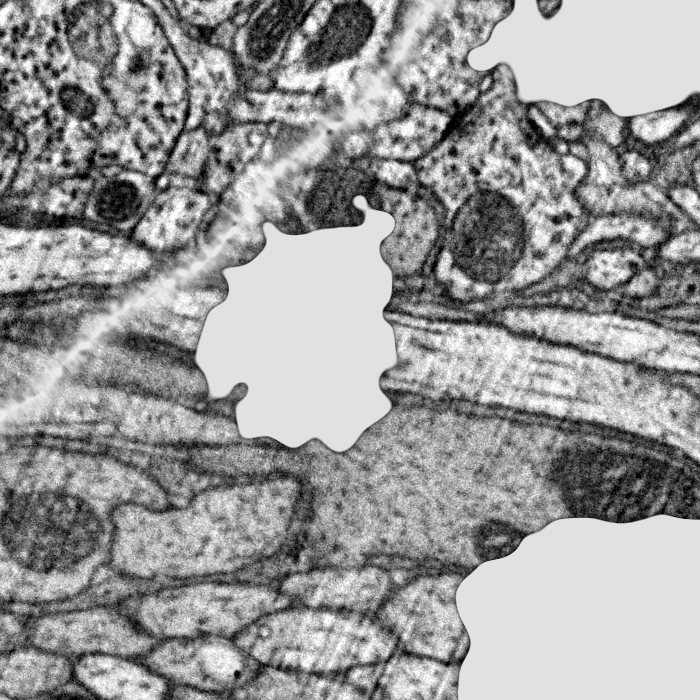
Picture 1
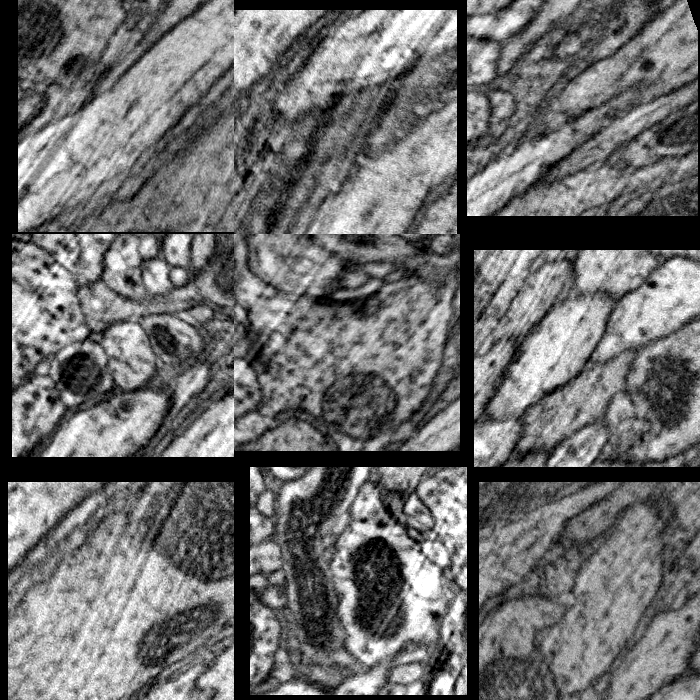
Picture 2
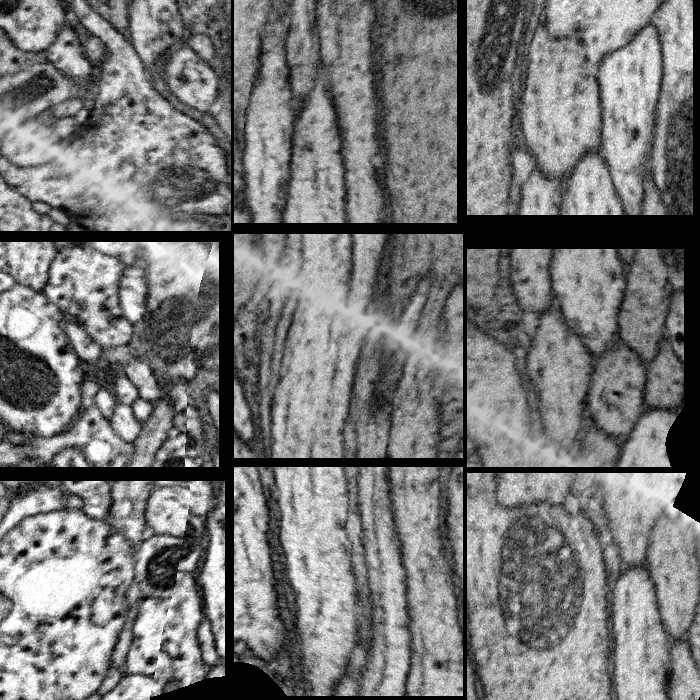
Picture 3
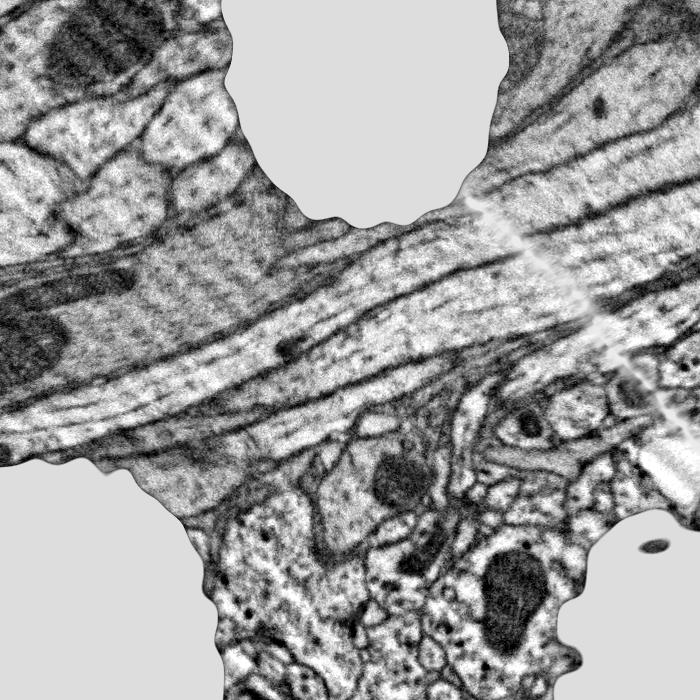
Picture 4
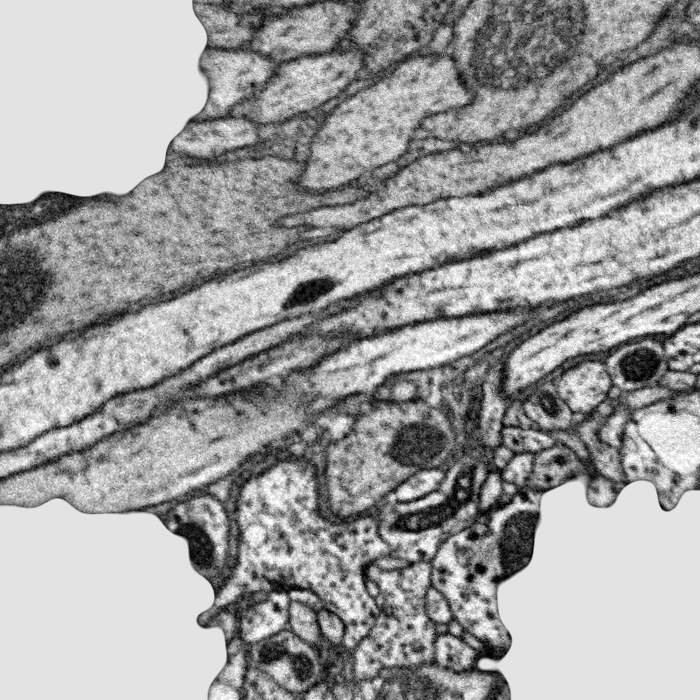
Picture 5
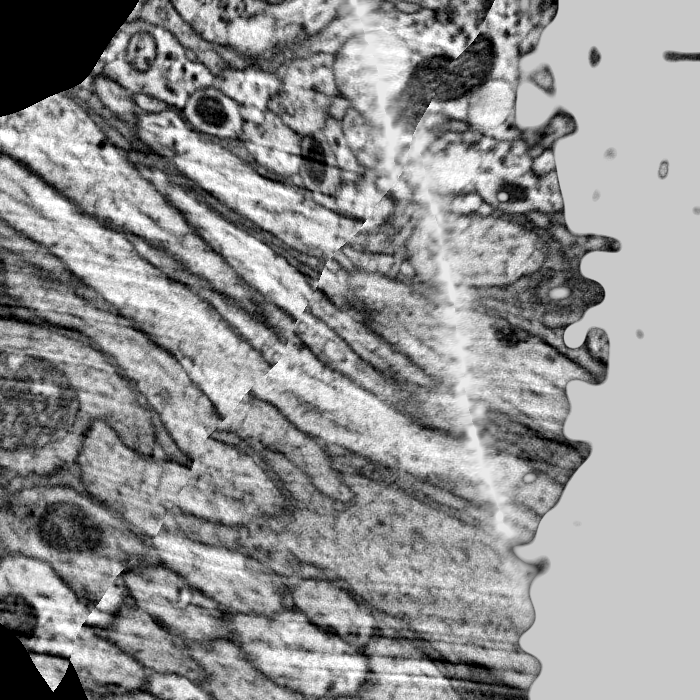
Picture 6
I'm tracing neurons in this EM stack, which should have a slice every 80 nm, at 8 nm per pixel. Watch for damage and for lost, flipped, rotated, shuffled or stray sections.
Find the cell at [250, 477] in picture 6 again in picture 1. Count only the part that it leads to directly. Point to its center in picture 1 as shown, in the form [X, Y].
[226, 528]

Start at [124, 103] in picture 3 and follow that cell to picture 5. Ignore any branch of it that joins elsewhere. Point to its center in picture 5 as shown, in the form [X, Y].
[286, 543]

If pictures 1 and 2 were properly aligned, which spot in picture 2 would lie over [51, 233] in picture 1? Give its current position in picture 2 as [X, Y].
[65, 441]

